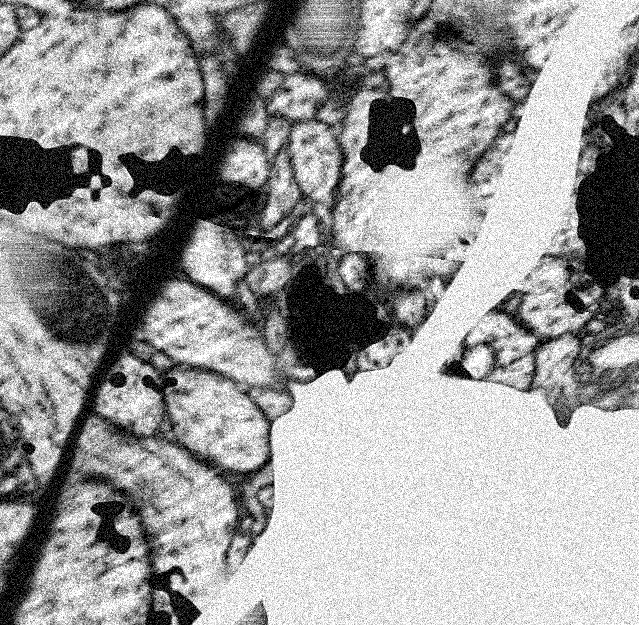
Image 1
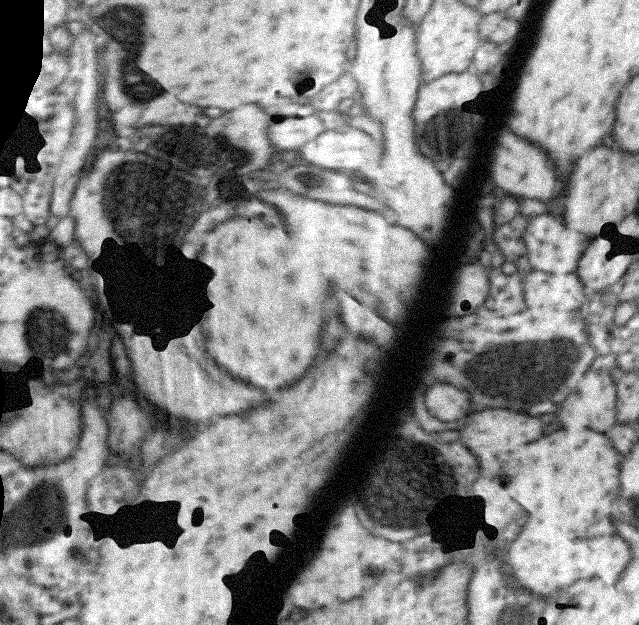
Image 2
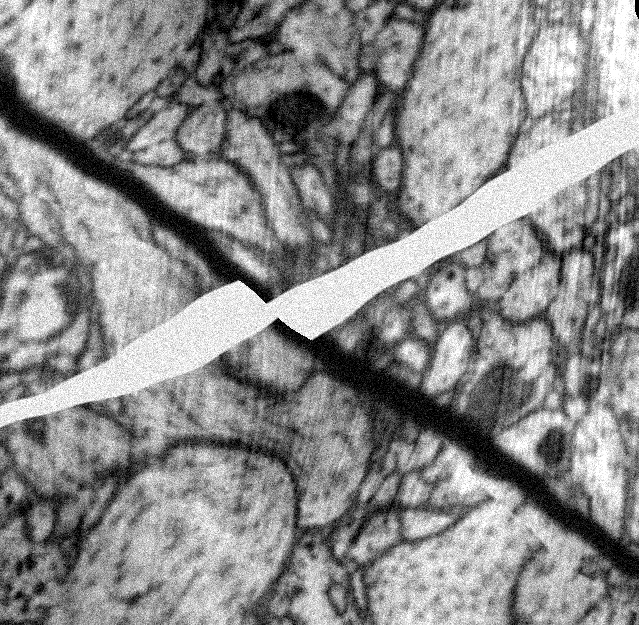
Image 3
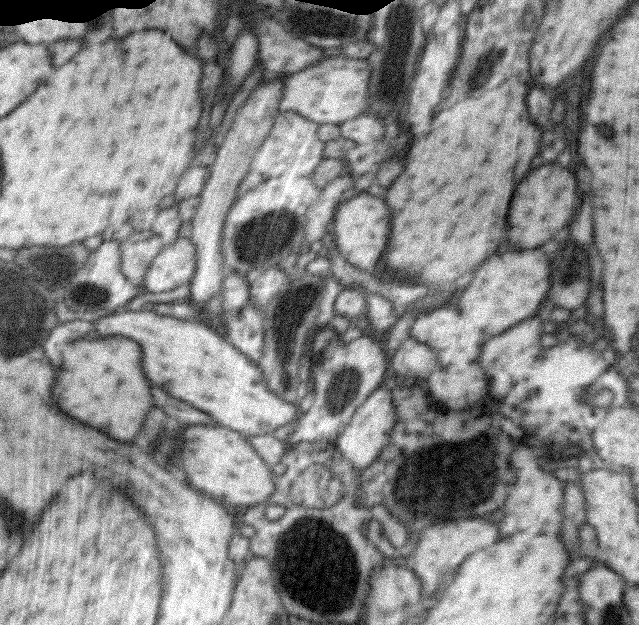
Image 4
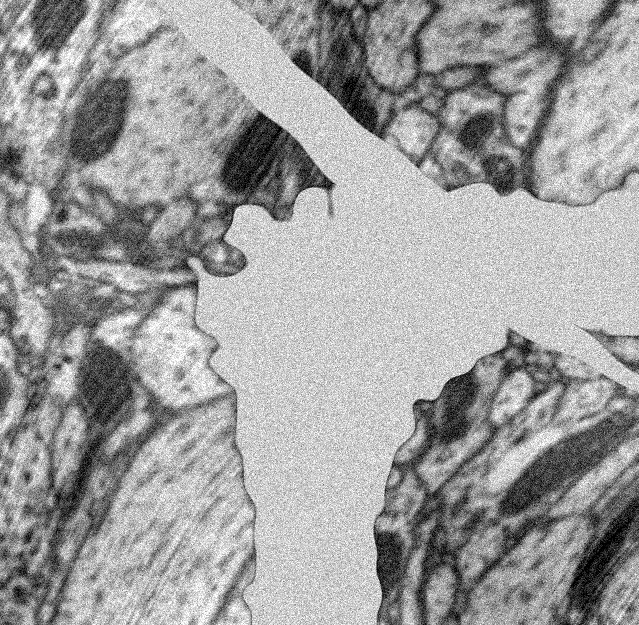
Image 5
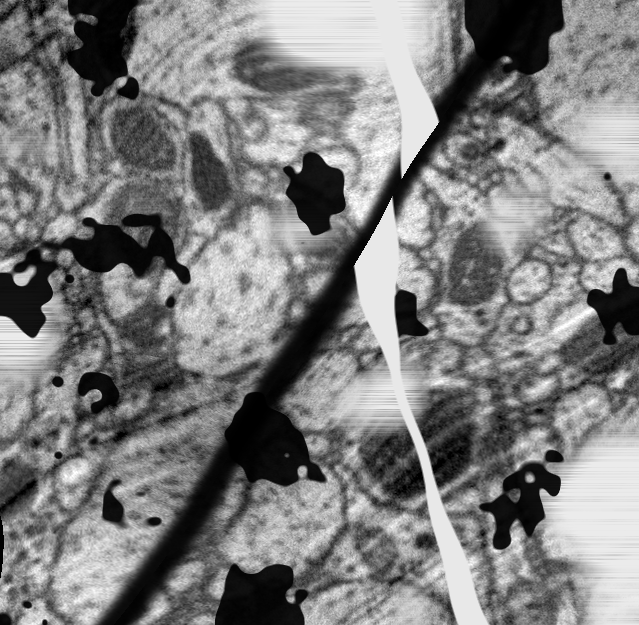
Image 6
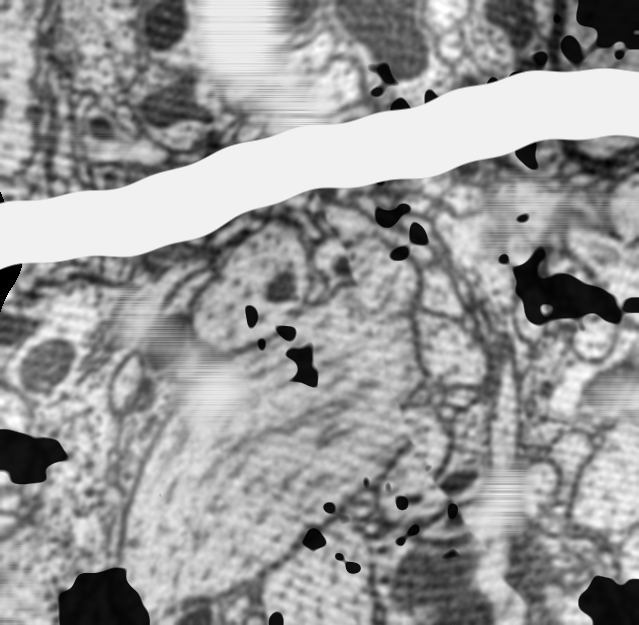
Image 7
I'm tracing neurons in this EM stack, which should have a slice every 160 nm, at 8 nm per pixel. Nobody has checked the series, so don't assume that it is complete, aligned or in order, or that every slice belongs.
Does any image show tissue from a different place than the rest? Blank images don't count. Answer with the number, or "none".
none

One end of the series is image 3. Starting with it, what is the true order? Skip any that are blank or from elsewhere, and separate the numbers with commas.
3, 1, 4, 2, 6, 5, 7

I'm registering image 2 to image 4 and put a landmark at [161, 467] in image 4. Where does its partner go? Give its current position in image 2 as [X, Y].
[329, 432]

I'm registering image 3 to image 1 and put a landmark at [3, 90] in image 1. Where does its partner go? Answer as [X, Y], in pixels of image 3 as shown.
[52, 12]

